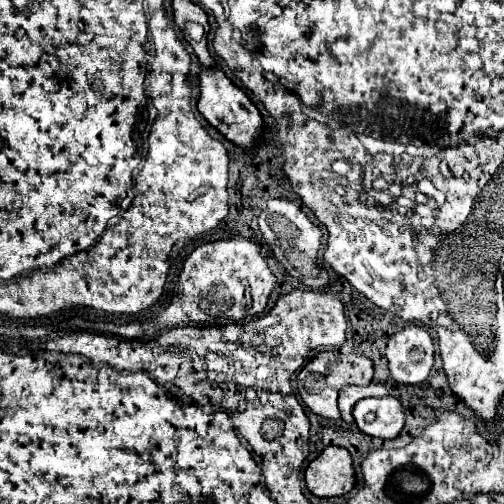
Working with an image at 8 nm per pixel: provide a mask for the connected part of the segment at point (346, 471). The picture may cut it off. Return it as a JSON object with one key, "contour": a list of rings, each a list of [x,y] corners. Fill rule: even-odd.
{"contour":[[[328,446],[306,468],[306,486],[318,498],[344,496],[356,486],[356,474],[346,448]]]}

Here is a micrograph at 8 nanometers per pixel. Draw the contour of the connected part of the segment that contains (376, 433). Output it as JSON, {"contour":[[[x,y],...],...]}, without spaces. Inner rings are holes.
{"contour":[[[394,396],[360,400],[354,408],[354,418],[360,432],[382,440],[396,438],[406,422],[402,404]]]}

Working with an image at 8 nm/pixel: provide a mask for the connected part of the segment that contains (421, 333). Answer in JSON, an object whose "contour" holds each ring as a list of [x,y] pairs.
{"contour":[[[408,324],[402,332],[394,334],[386,348],[386,358],[390,362],[390,376],[400,384],[420,384],[428,378],[434,364],[434,342],[424,326]]]}

